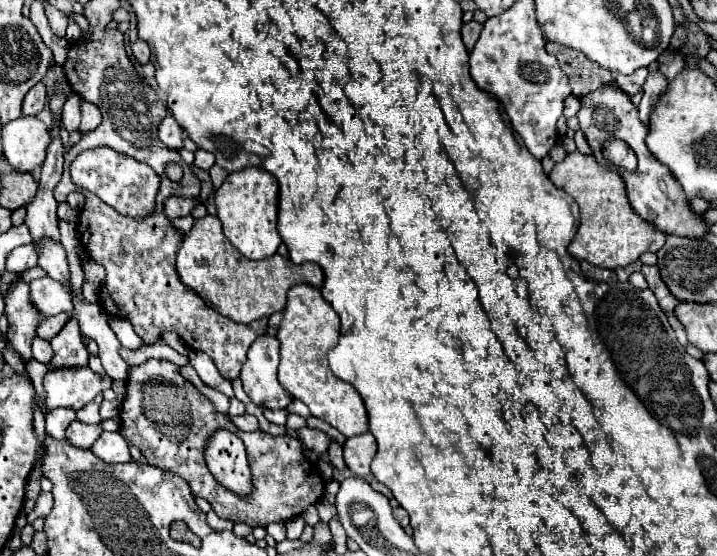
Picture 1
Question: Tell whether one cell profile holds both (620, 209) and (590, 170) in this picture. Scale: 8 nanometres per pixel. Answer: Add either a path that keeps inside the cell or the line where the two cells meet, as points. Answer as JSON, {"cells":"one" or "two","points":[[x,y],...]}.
{"cells":"one","points":[[619,204]]}

